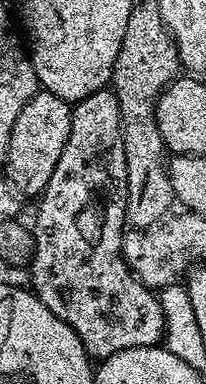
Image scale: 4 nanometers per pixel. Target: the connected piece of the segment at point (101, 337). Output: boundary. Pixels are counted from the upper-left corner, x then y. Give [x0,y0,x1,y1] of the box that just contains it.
[30,87,164,361]

